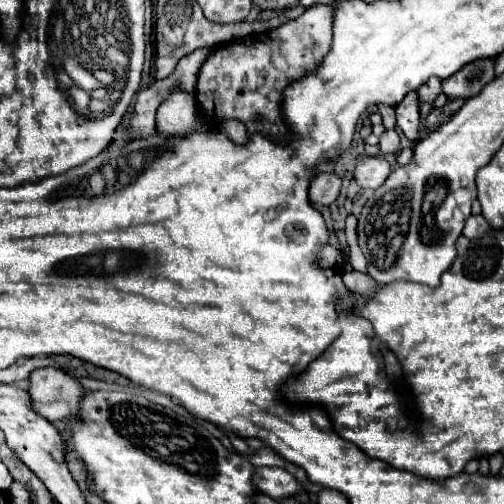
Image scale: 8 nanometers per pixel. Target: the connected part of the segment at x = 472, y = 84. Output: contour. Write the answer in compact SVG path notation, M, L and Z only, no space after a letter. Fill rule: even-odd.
M487 59L465 65L461 71L457 71L455 75L451 75L443 81L443 93L449 99L477 95L495 77L493 65L495 65L495 61L487 61Z

